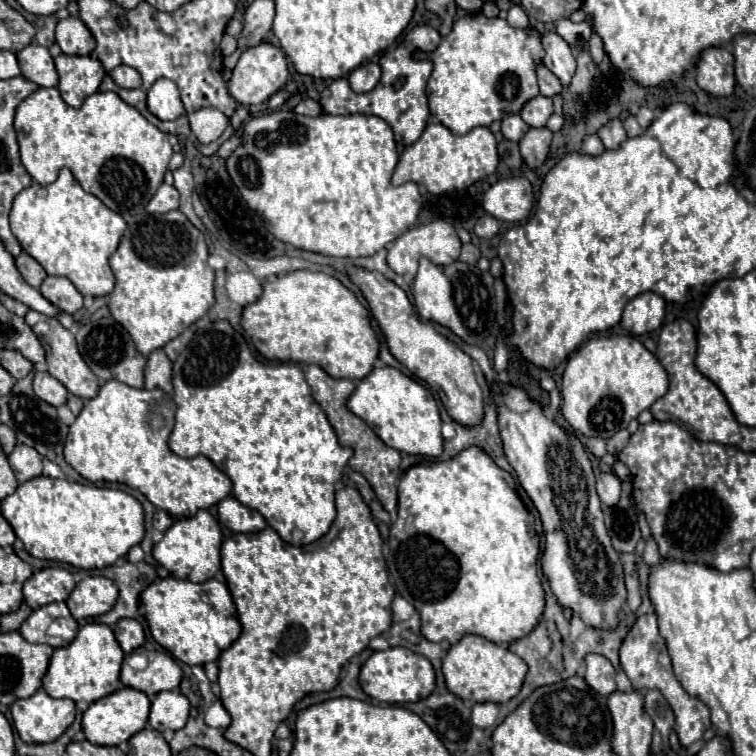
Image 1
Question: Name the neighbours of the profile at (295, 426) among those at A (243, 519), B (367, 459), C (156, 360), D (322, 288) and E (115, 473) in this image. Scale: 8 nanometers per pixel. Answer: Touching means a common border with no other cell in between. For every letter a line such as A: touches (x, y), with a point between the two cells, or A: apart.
A: touches (250, 507)
B: touches (327, 417)
C: touches (171, 379)
D: touches (285, 361)
E: touches (196, 455)

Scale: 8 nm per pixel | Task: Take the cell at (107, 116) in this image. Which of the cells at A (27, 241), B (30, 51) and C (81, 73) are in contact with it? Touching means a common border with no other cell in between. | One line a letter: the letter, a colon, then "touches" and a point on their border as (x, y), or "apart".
A: touches (83, 189)
B: touches (47, 87)
C: touches (70, 105)

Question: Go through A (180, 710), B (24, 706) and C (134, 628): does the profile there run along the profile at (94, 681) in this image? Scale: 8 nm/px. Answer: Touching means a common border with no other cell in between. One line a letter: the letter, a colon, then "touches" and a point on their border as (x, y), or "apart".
A: apart
B: touches (60, 697)
C: touches (117, 641)

